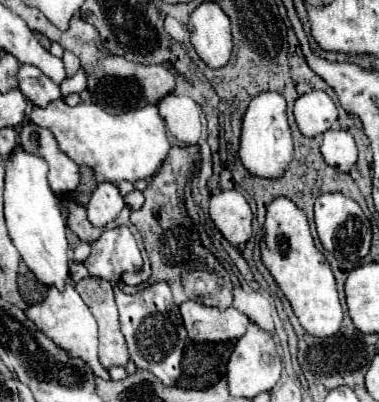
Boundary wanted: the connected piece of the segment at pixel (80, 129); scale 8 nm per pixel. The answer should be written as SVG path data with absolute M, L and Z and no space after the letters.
M63 99L51 101L45 109L33 107L31 121L39 127L51 129L59 147L77 163L95 171L97 183L139 181L149 179L167 157L171 143L167 139L165 121L157 113L157 105L145 105L121 115L111 115L93 103L79 103L69 107Z

